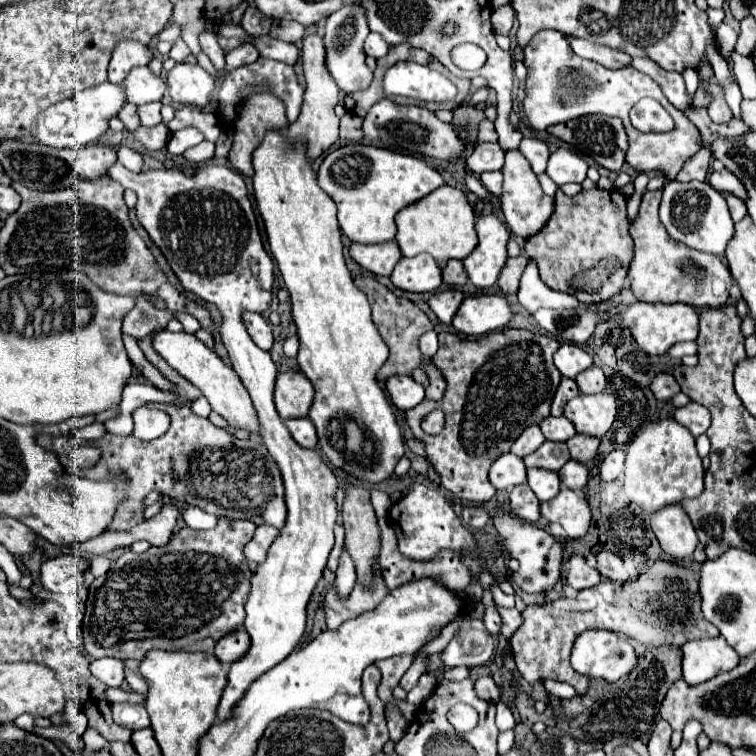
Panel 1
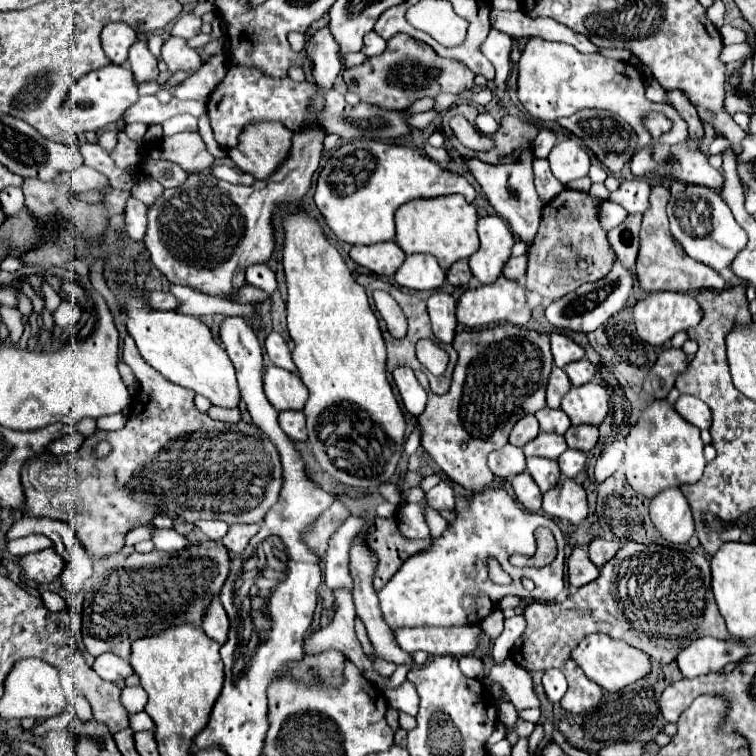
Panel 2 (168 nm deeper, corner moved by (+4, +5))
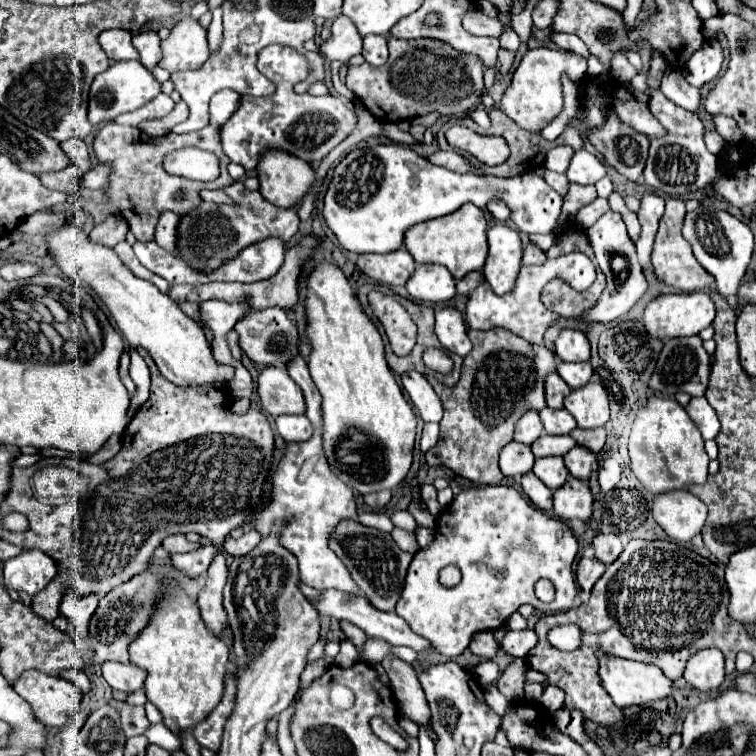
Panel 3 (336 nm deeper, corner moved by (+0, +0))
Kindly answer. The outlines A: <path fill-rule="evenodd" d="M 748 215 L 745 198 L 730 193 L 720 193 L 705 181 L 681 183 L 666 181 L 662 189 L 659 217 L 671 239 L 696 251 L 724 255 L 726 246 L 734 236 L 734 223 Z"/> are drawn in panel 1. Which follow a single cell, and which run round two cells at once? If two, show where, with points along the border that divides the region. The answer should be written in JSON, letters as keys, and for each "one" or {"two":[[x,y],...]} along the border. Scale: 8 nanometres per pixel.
{"A":{"two":[[722,193],[730,218],[734,222]]}}

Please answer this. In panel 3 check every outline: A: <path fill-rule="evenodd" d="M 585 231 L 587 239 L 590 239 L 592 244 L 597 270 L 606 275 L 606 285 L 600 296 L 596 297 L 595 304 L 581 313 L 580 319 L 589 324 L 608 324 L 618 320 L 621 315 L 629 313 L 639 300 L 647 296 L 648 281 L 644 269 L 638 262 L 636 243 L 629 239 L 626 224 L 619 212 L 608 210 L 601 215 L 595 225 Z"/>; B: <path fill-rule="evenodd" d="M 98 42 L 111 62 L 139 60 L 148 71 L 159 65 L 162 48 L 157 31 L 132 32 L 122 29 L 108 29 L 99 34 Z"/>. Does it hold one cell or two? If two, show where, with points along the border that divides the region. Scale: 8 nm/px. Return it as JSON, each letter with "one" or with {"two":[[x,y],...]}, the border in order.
{"A":"one","B":{"two":[[133,32],[131,43],[136,49],[138,59]]}}

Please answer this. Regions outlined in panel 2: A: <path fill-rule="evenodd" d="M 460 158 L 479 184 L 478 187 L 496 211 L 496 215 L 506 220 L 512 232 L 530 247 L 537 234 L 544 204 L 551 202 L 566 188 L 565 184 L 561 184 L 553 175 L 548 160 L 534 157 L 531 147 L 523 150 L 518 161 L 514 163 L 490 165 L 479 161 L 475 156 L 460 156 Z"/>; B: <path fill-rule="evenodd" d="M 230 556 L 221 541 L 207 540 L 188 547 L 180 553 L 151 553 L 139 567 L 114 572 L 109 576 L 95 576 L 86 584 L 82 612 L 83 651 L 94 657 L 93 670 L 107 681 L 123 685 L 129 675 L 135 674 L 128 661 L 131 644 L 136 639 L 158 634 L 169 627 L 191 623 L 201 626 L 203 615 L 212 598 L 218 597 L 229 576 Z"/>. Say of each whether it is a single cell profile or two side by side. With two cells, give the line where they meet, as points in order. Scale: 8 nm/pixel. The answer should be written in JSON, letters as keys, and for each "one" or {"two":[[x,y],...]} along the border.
{"A":{"two":[[534,157],[531,161],[533,184],[538,198],[543,204]]},"B":{"two":[[94,658],[102,652],[108,651],[127,660]]}}

